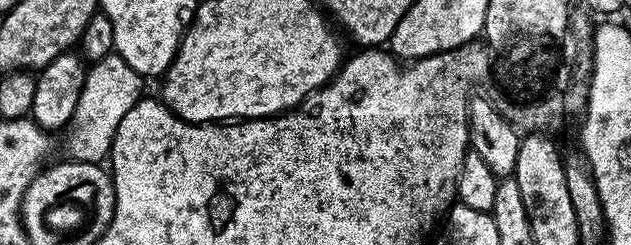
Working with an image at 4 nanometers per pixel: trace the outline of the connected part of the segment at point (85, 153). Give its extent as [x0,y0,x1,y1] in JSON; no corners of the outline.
[68,54,143,164]

